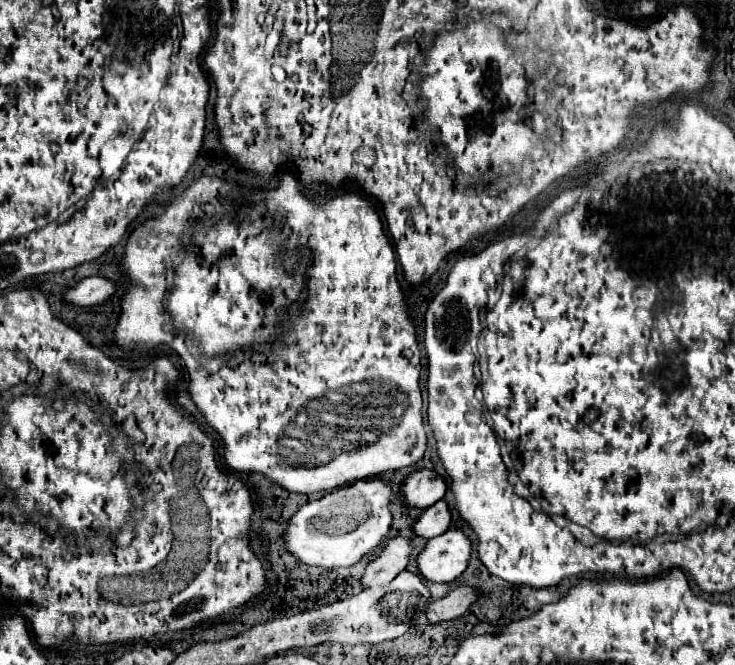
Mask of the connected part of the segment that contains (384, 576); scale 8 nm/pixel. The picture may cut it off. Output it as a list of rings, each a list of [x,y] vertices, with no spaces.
[[[407,537],[389,539],[387,545],[375,557],[371,557],[363,575],[359,577],[359,583],[363,587],[391,583],[407,567],[411,549],[413,547]]]

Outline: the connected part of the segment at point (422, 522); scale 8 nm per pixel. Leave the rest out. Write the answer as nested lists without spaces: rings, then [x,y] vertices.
[[[441,499],[437,501],[435,505],[427,507],[411,525],[413,533],[417,537],[425,537],[425,539],[431,539],[431,537],[437,537],[441,533],[445,533],[449,529],[449,523],[451,523],[451,511],[449,511],[449,505]]]

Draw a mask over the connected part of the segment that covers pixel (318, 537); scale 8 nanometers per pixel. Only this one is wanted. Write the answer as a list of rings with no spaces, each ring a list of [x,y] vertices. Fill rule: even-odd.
[[[373,479],[357,481],[349,487],[341,487],[317,501],[305,503],[287,523],[283,531],[285,549],[301,563],[311,567],[351,567],[363,555],[373,555],[385,541],[391,529],[391,483]]]

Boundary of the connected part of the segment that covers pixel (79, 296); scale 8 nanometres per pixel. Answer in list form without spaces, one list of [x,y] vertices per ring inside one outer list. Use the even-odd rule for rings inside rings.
[[[87,277],[87,279],[79,281],[75,287],[71,287],[63,295],[63,301],[67,305],[85,307],[85,305],[103,303],[113,293],[115,293],[115,283],[111,283],[109,279],[103,279],[103,277]]]

